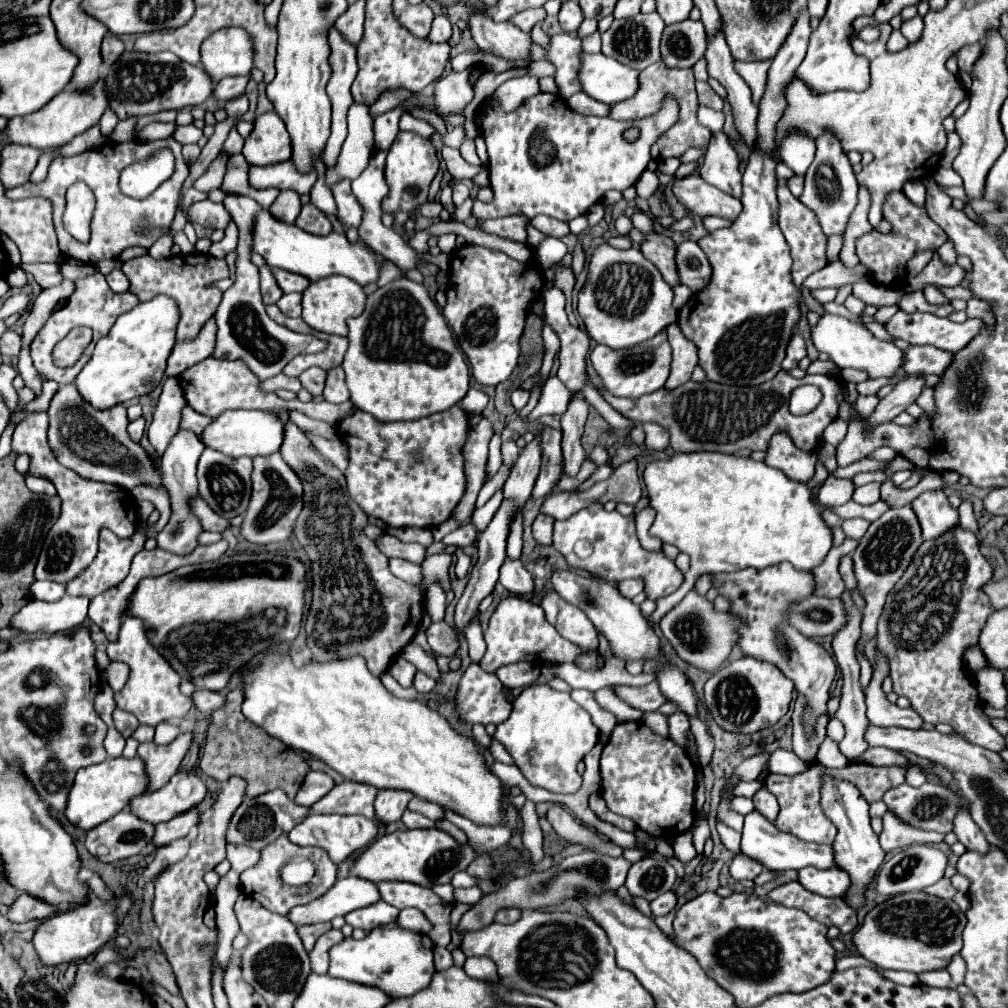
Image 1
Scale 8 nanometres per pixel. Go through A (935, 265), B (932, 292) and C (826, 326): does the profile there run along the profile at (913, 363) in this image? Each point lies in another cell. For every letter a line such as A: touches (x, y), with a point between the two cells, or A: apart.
A: apart
B: apart
C: touches (904, 362)

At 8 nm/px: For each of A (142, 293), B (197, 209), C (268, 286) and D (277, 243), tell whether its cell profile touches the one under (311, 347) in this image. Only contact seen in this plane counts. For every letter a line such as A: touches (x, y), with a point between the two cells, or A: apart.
A: touches (218, 305)
B: touches (227, 210)
C: touches (259, 287)
D: touches (251, 229)

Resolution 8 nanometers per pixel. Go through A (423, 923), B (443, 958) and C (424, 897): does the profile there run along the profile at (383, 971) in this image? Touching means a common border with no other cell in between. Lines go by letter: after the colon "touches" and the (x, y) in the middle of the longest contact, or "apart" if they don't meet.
A: touches (410, 929)
B: touches (433, 959)
C: touches (430, 939)

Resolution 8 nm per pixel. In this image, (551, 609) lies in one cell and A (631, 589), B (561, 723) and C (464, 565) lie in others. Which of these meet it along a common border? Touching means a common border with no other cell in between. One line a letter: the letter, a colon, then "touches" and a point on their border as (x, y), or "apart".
A: apart
B: apart
C: apart

